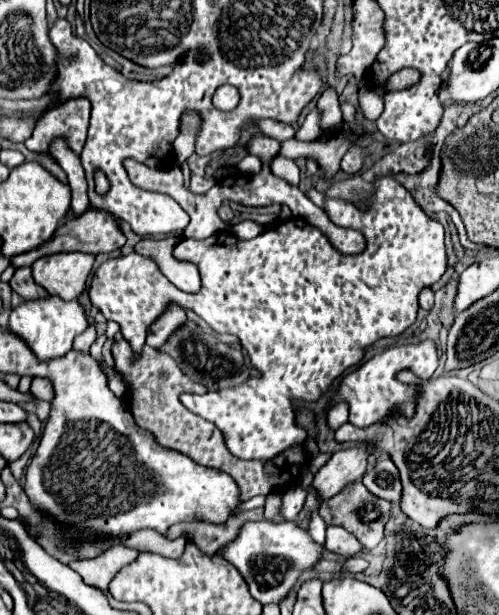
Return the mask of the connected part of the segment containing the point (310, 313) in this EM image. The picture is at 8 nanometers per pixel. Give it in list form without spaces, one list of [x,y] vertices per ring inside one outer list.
[[[378,177],[378,181],[374,181],[374,189],[376,191],[366,199],[364,207],[346,199],[326,199],[326,215],[330,221],[334,221],[334,225],[356,229],[366,237],[366,249],[358,255],[342,255],[332,247],[330,239],[320,229],[308,225],[304,219],[294,217],[278,223],[272,229],[266,229],[250,241],[238,239],[232,231],[216,233],[202,240],[182,239],[173,253],[177,259],[194,261],[198,265],[202,289],[194,295],[178,291],[178,287],[174,287],[162,275],[156,261],[150,257],[130,253],[108,259],[92,275],[88,289],[90,303],[98,307],[108,321],[116,321],[120,325],[120,331],[132,345],[136,358],[141,354],[150,325],[172,303],[200,315],[216,333],[236,335],[242,347],[248,351],[252,365],[260,371],[259,377],[232,387],[235,391],[220,389],[198,397],[184,393],[180,401],[194,415],[212,421],[224,433],[230,453],[238,459],[274,459],[282,451],[303,443],[307,437],[305,430],[296,423],[296,403],[316,401],[336,377],[362,359],[362,349],[366,345],[372,345],[380,337],[398,335],[412,321],[416,321],[420,289],[432,287],[446,273],[448,257],[444,245],[444,227],[430,219],[396,179]]]

